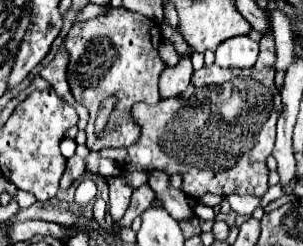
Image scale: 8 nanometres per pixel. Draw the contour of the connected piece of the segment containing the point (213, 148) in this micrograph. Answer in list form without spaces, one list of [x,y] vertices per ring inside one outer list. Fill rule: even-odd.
[[[273,35],[261,39],[261,55],[251,69],[223,69],[219,65],[209,65],[193,73],[189,89],[173,99],[161,99],[157,105],[135,103],[131,107],[133,121],[141,127],[141,135],[135,145],[121,149],[103,149],[99,155],[117,161],[121,169],[127,171],[153,171],[163,169],[167,173],[183,175],[183,191],[199,199],[205,193],[215,193],[221,197],[237,195],[255,195],[263,197],[269,189],[269,169],[267,157],[273,151],[275,143],[275,123],[279,119],[281,97],[275,87],[275,45]],[[221,101],[229,101],[229,109],[221,113]]]

